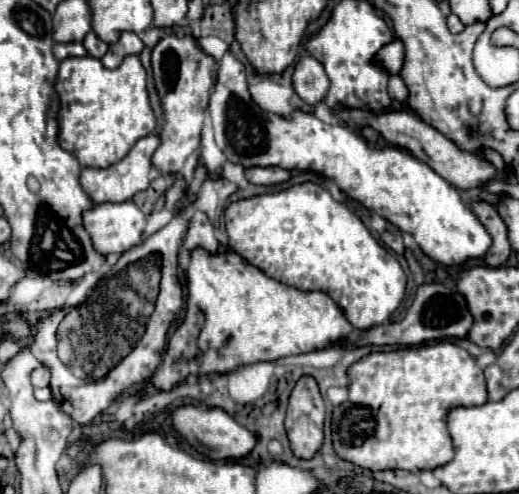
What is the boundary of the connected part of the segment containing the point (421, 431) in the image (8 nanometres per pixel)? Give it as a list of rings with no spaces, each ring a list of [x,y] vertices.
[[[447,340],[391,352],[371,352],[351,364],[347,376],[349,398],[333,410],[333,448],[339,458],[371,472],[421,472],[447,464],[453,458],[445,422],[447,412],[455,406],[487,402],[483,370],[461,346]]]

